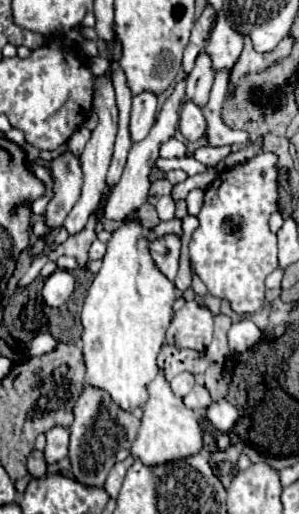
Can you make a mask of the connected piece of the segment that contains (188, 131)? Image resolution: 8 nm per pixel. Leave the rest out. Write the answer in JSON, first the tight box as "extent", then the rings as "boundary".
{"extent":[179,101,207,141],"boundary":[[[191,101],[183,103],[183,107],[181,107],[179,131],[187,141],[199,141],[207,131],[207,123],[205,123],[201,109]]]}

